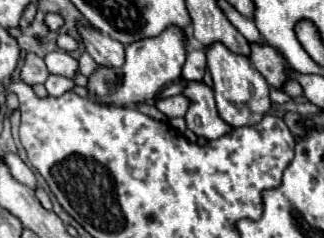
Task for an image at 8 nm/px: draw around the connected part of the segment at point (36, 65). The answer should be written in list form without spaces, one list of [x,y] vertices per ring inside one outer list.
[[[27,53],[19,77],[21,77],[27,85],[45,83],[47,77],[49,77],[49,71],[47,71],[47,65],[45,65],[43,57],[39,57],[39,55],[35,55],[35,53]]]

